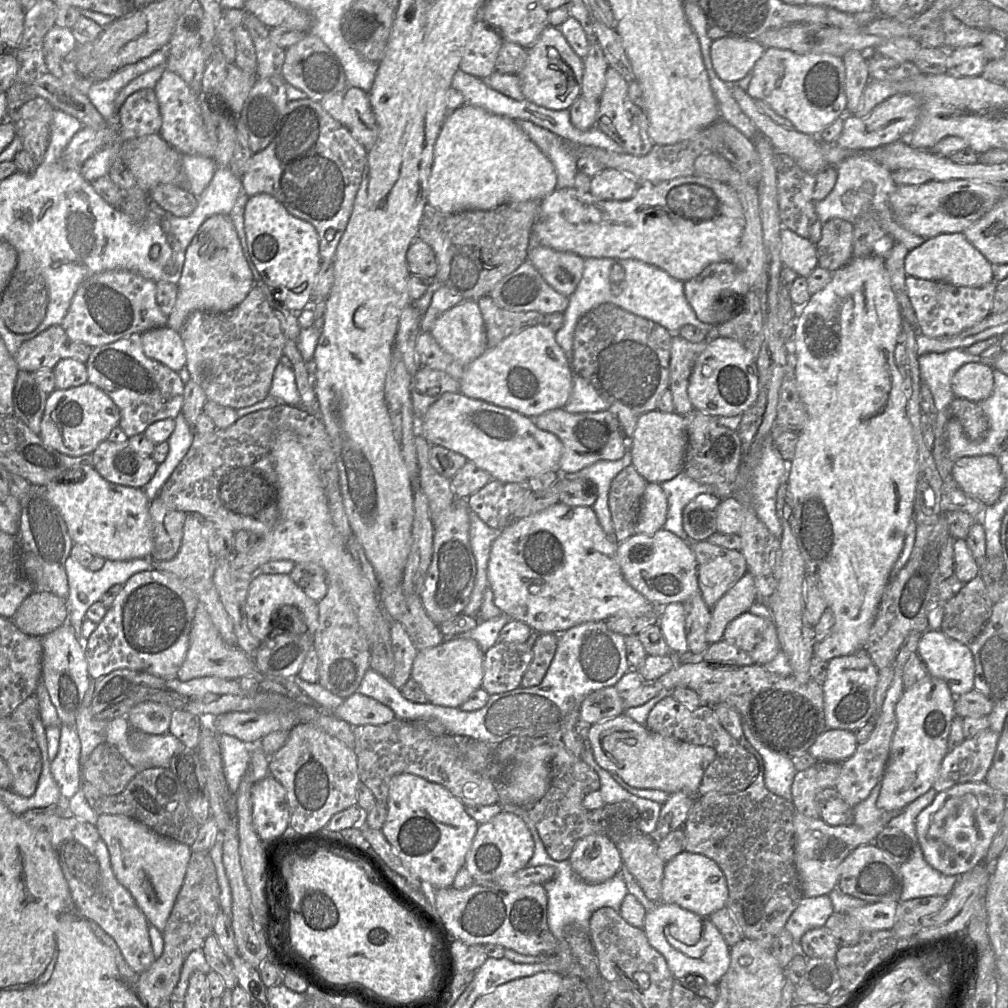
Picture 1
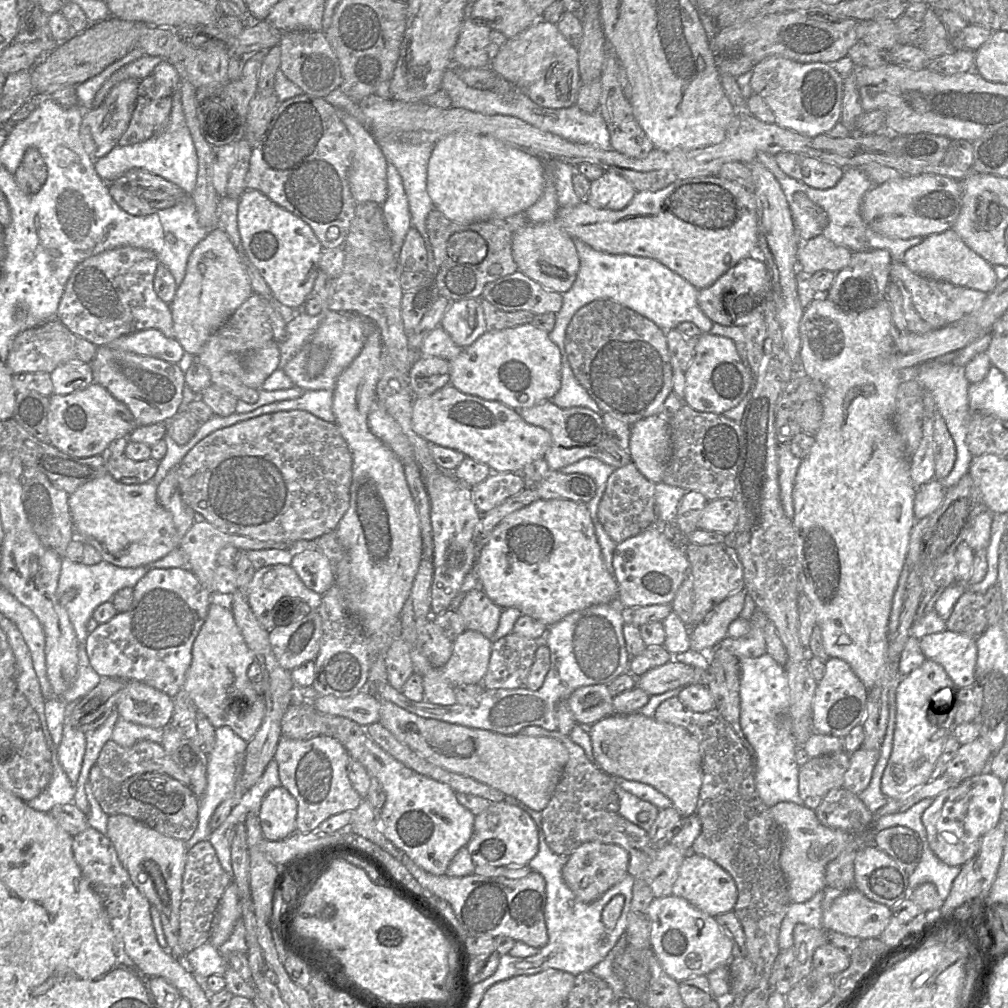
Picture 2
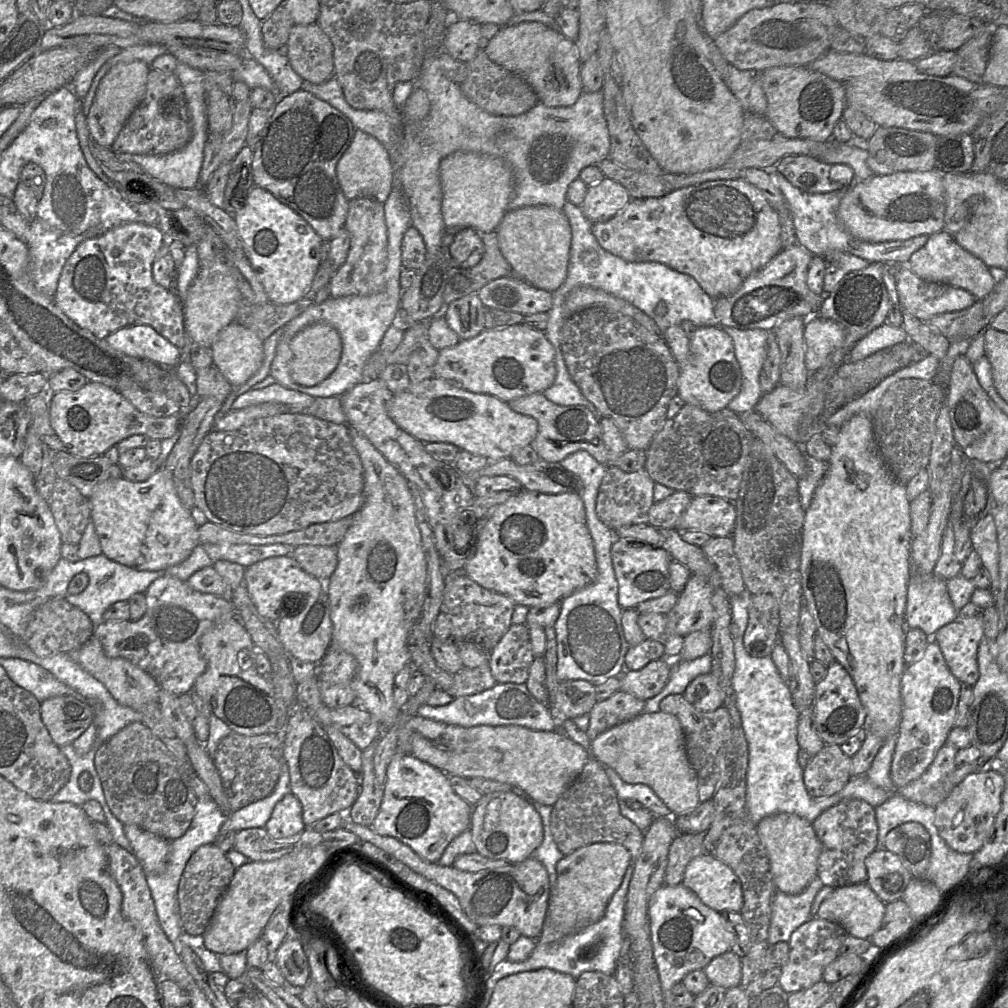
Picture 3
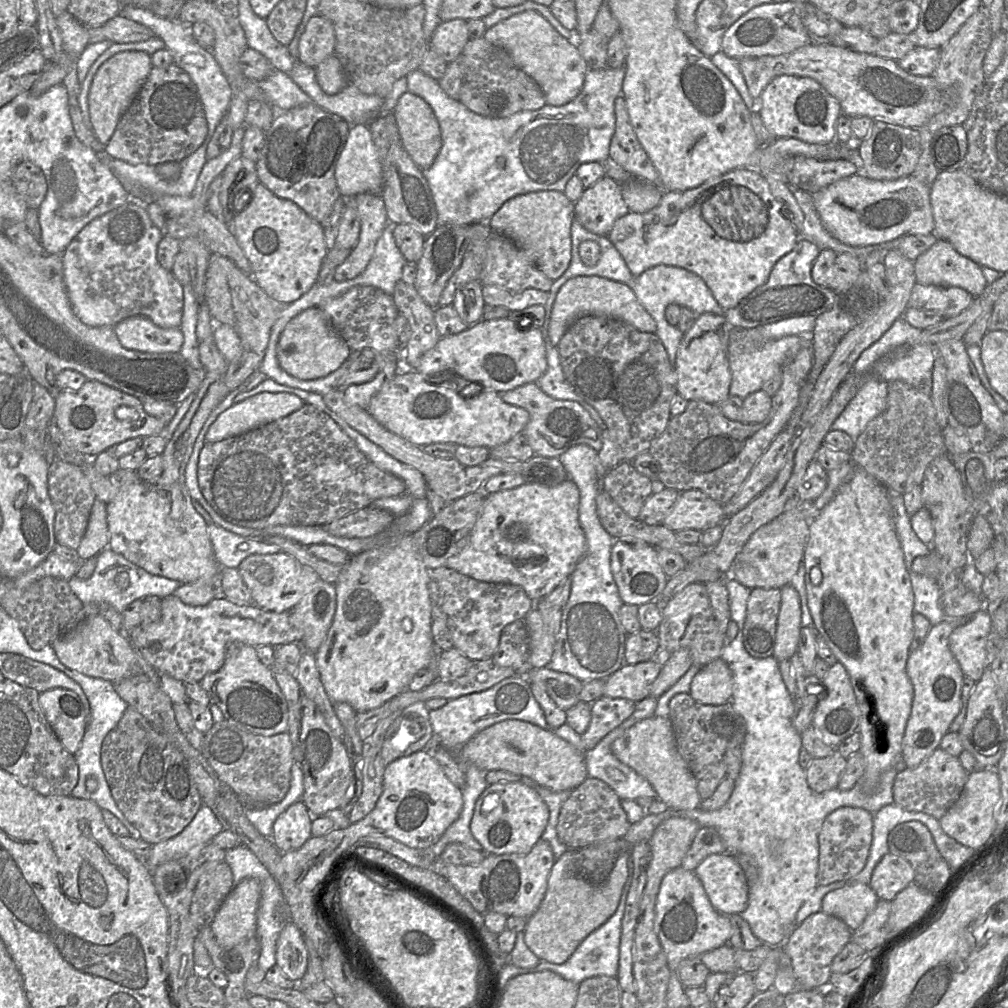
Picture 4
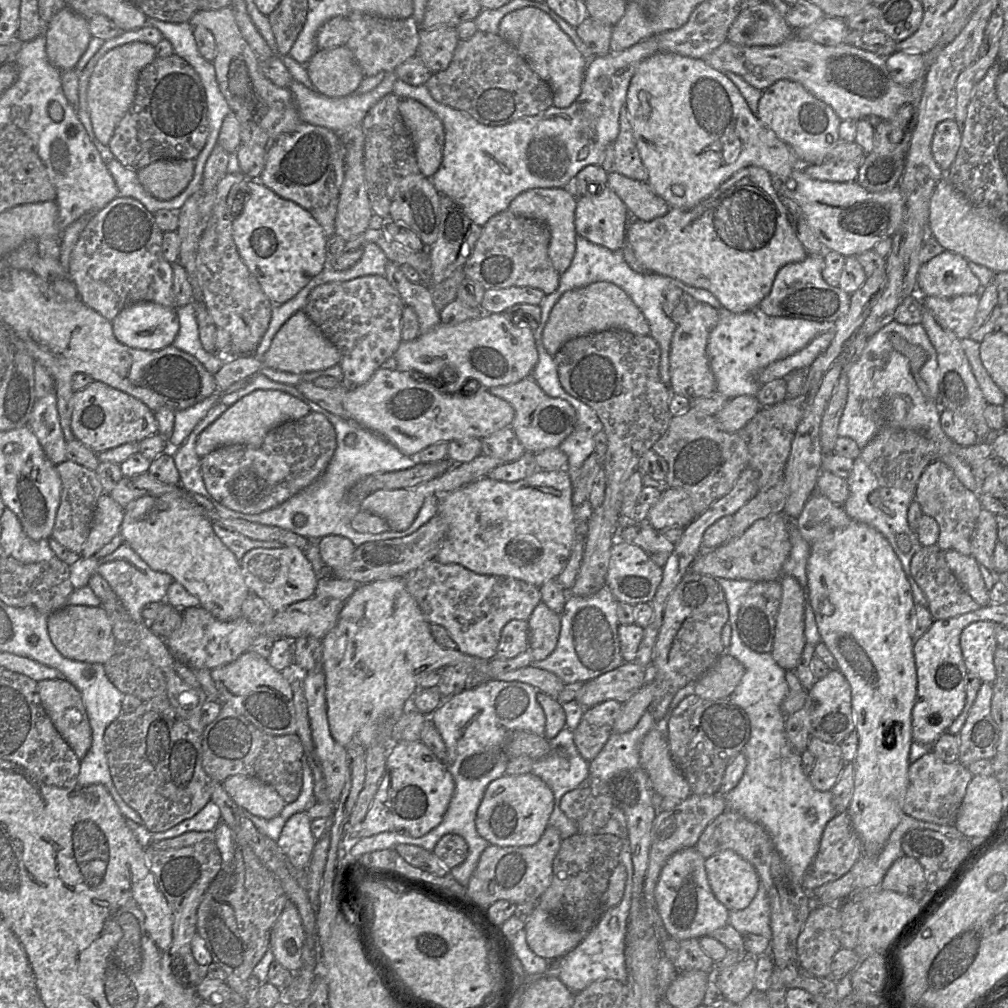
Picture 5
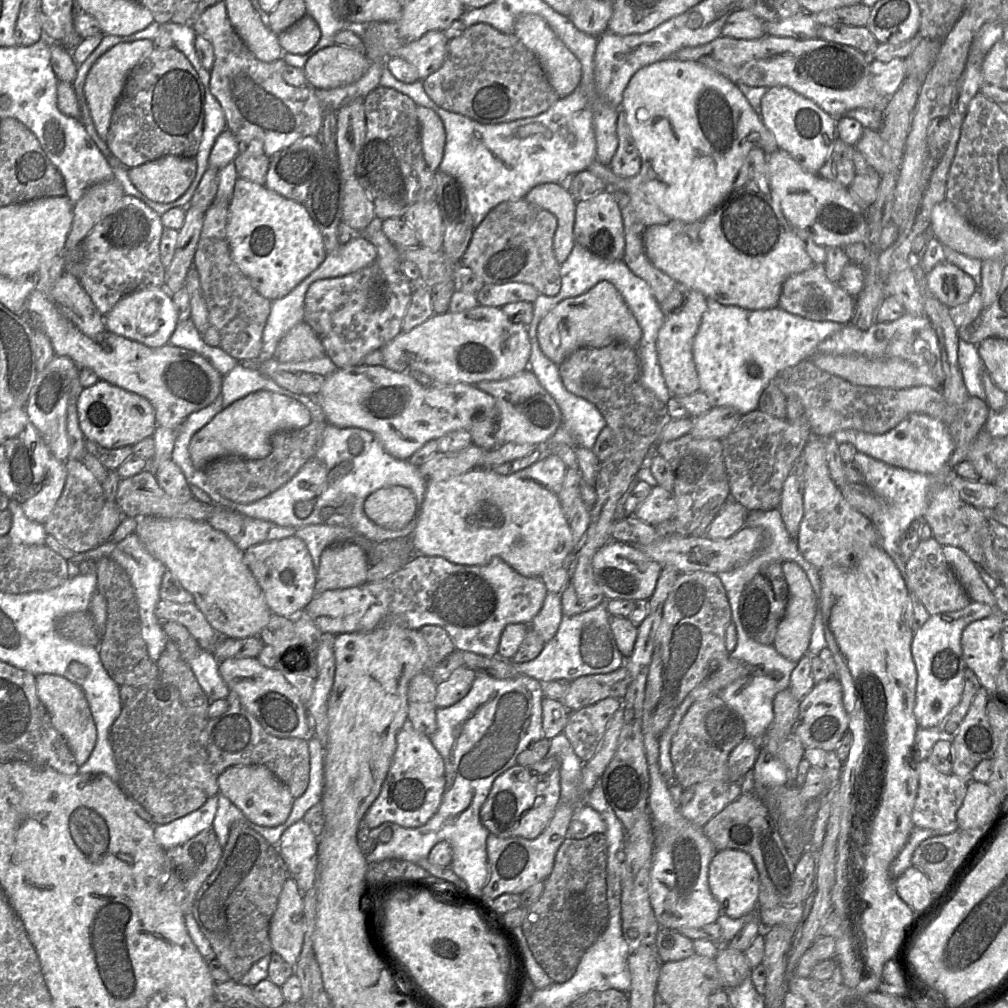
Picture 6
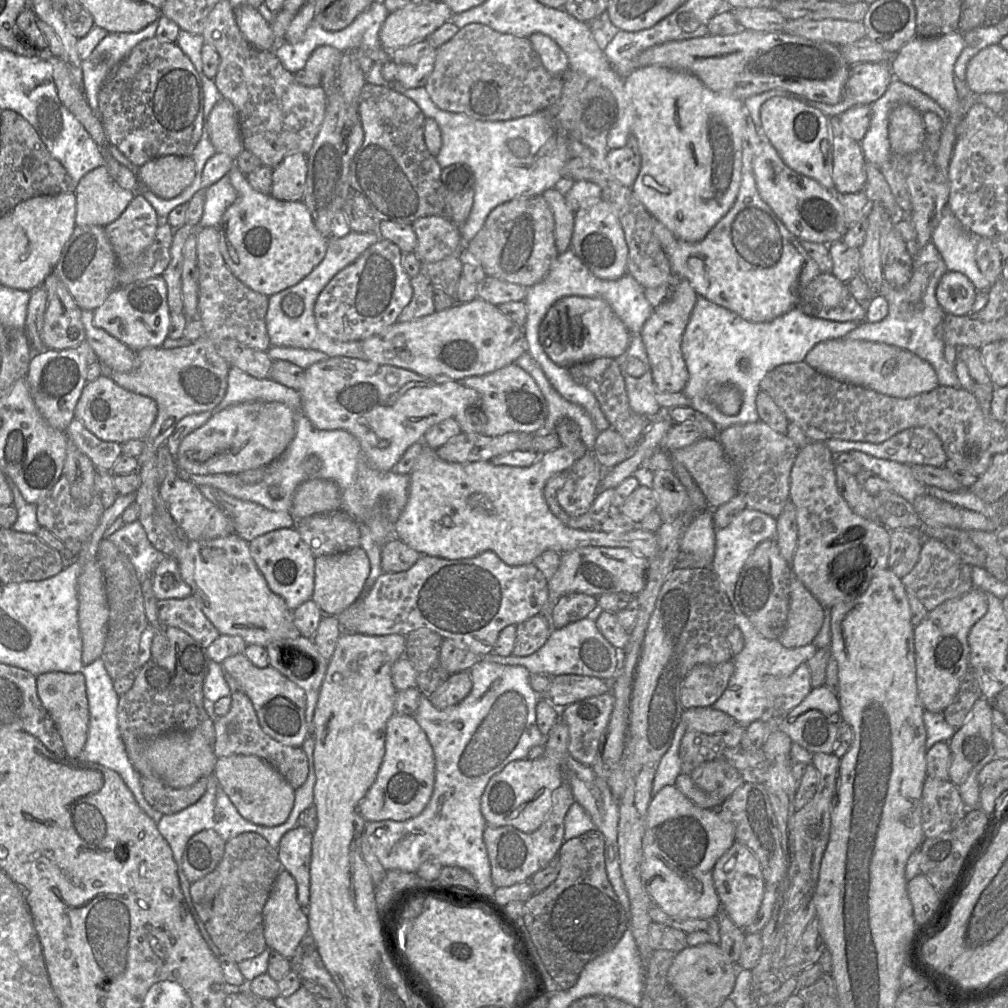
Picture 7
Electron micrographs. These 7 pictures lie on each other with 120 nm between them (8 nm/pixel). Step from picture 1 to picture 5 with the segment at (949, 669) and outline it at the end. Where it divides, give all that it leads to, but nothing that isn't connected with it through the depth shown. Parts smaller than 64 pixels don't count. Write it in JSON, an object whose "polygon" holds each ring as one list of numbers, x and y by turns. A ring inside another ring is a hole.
{"polygon":[[975,621,960,634,960,648,967,671,989,684,997,678,993,664,994,652,998,647,995,626,992,621]]}

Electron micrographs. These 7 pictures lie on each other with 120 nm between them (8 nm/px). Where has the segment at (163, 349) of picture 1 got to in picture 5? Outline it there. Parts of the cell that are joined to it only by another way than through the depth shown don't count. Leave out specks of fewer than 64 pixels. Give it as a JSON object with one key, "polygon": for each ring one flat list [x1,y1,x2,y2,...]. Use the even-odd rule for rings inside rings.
{"polygon":[[152,302,123,309,112,321,115,337,136,349,158,351,173,344,180,323,177,310]]}

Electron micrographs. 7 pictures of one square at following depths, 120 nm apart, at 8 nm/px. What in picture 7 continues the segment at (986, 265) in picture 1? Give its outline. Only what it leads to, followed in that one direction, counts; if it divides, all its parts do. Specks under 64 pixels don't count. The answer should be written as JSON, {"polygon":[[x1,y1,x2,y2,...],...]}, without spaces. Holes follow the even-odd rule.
{"polygon":[[947,271,936,288,936,298,946,313,965,315,971,312,976,297,973,283,959,272]]}

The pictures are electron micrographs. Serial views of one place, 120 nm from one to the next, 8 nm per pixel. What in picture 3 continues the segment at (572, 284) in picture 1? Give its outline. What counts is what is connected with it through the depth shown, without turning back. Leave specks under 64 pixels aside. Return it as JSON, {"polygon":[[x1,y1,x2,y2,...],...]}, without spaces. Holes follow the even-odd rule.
{"polygon":[[544,204,508,209,495,231,500,250,516,276,551,293,563,284,572,234,562,209]]}

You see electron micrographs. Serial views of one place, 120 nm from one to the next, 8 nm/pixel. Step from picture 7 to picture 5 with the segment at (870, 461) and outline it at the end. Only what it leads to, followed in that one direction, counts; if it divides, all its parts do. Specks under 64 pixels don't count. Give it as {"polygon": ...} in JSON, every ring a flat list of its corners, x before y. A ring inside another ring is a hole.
{"polygon":[[860,456,853,460,851,473,846,480,850,493,842,507,852,520,875,528,888,540,899,558,903,571,910,583,914,603,927,608,927,600,910,572,910,560,922,546,916,531,909,527,907,519,907,510,914,500,915,492,881,486,874,473]]}

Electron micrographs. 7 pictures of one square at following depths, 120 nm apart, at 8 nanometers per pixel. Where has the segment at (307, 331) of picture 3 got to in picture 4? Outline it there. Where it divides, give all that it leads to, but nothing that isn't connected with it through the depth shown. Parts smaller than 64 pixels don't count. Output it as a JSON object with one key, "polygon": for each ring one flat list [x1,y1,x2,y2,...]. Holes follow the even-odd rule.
{"polygon":[[317,307,306,309,292,318,282,331,276,348,279,366,287,374,300,380,313,380,329,375,348,359,350,353,345,340]]}

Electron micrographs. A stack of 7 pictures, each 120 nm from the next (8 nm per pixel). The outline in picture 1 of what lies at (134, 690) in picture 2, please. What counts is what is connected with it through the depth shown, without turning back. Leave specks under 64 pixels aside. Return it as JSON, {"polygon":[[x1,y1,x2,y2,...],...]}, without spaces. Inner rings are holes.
{"polygon":[[145,701,135,705,126,715,130,726,149,734,165,734,174,709,167,704]]}

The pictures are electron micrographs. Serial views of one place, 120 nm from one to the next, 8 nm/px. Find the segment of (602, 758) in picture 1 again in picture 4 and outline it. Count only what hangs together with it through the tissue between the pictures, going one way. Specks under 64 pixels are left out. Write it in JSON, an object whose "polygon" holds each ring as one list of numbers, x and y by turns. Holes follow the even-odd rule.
{"polygon":[[654,715,637,722,612,743,611,749,622,763,635,770,652,785,658,799,670,809,692,810,700,807,697,780,677,749,669,716]]}

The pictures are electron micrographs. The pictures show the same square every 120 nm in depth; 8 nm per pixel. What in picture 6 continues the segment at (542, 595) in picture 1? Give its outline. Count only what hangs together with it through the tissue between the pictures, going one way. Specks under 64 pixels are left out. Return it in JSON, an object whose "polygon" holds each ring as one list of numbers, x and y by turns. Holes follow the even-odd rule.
{"polygon":[[549,455,547,457,540,458,531,466,511,475,500,475,489,468,474,468,464,474,454,476,448,480,428,481,426,484,424,500,417,519,416,528,410,536,415,554,437,556,454,564,467,566,484,566,487,565,493,557,498,556,513,570,525,577,540,577,548,569,556,569,561,566,566,566,567,560,576,551,569,521,563,514,559,500,559,492,562,487,566,469,567,466,561,458,556,455]]}

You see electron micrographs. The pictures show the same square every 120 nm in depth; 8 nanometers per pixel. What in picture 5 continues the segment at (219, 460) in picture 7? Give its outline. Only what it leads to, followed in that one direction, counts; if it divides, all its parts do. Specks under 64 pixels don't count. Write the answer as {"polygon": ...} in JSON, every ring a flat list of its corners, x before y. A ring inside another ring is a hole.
{"polygon":[[256,390,234,403,199,435,196,452,203,458,224,445,235,444,258,448,272,428,281,423,302,418,309,412,311,409,308,404,286,392]]}

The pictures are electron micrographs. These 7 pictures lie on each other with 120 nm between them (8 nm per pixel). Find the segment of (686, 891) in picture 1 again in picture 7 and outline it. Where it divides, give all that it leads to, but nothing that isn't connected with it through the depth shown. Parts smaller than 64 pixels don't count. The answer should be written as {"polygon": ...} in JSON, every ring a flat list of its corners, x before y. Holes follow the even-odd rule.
{"polygon":[[734,841,733,845,717,860,712,878,721,901,721,909,740,929,750,925,761,906,765,881,760,862,756,855,744,844]]}

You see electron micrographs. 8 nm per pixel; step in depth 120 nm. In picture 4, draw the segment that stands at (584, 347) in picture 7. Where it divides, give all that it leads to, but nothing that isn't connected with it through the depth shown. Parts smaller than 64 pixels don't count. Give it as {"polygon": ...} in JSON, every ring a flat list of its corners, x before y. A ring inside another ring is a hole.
{"polygon":[[577,276,569,279,556,295,548,328,550,342,557,346,572,323,584,315,619,319,641,332,655,333,656,331,656,322,627,285,599,276]]}

